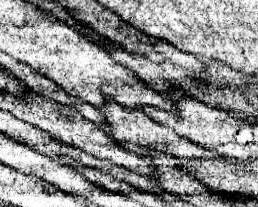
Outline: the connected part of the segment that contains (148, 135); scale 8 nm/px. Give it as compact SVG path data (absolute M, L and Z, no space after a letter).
M108 101L99 109L105 114L105 121L102 126L102 130L110 132L118 142L134 142L138 146L144 146L144 148L154 148L158 152L166 152L166 154L172 154L172 156L178 156L178 158L188 158L188 160L198 160L198 158L206 158L206 156L218 156L214 150L204 150L200 148L198 144L178 136L176 132L172 132L170 128L164 128L164 126L158 126L156 122L152 122L148 116L144 116L144 112L140 110L132 110L132 108L124 108L114 101Z

